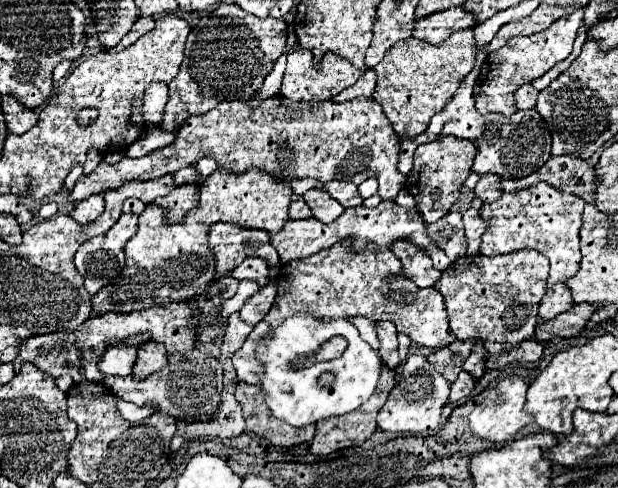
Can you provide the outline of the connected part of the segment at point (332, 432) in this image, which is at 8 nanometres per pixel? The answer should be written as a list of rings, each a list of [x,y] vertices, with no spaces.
[[[384,367],[382,373],[380,373],[380,381],[378,381],[378,389],[376,393],[356,411],[352,413],[346,413],[344,417],[336,417],[332,421],[320,421],[320,425],[316,425],[316,435],[312,439],[312,445],[310,445],[310,453],[312,455],[328,455],[328,453],[334,453],[338,449],[346,449],[346,447],[356,447],[356,445],[362,445],[376,429],[376,415],[380,411],[380,407],[386,403],[388,399],[388,393],[392,391],[394,387],[394,373]]]

